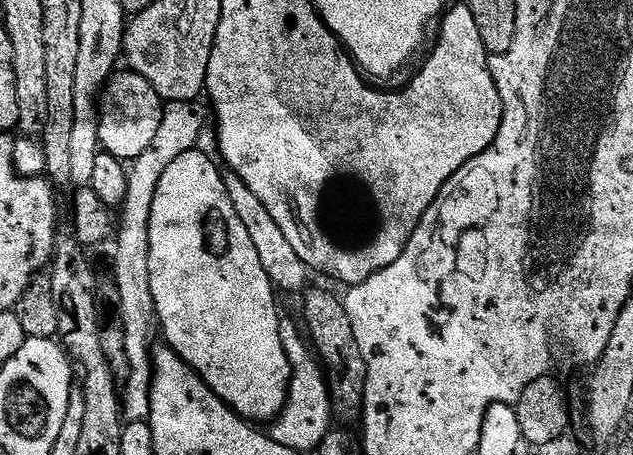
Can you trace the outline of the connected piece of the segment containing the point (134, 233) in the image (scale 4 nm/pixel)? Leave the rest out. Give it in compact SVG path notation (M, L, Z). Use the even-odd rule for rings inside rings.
M195 101L167 103L163 108L161 129L157 129L157 137L153 137L149 149L145 149L145 153L141 153L141 157L137 157L127 167L127 192L117 215L117 234L114 239L115 295L119 298L117 319L125 329L125 353L129 357L129 379L121 387L121 410L128 423L151 418L151 327L153 331L157 323L153 289L149 285L149 217L153 209L153 197L157 197L157 184L165 174L165 169L169 169L169 165L173 165L181 153L189 153L200 146L203 111L199 105Z

